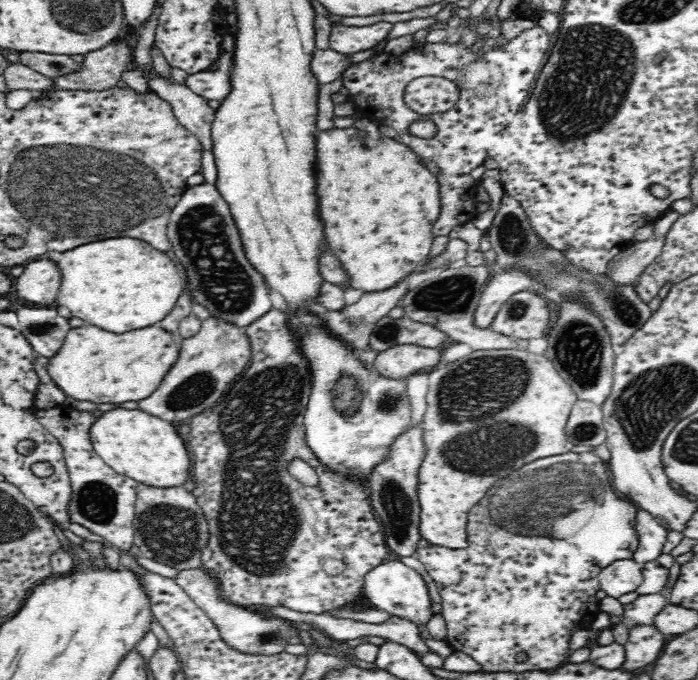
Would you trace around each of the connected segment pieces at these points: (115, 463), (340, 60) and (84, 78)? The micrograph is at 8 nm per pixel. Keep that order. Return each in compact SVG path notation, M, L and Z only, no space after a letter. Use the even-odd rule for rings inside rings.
M114 407L102 411L88 428L88 435L97 455L118 474L128 475L139 483L167 487L182 485L188 478L190 456L183 434L171 422L142 409Z
M316 48L310 65L316 78L326 86L340 80L343 72L352 66L352 61L348 54L340 53L332 48L324 50Z
M116 42L100 50L88 52L82 62L82 72L54 78L54 87L59 90L105 92L113 90L131 64L132 48Z

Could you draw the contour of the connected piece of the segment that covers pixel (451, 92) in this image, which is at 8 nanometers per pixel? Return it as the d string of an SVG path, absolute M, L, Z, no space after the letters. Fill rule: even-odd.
M422 76L409 82L404 90L405 105L416 114L437 115L450 110L459 99L458 87L438 76Z

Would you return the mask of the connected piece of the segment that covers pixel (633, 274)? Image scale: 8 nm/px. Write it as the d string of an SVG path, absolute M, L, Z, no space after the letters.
M676 211L665 212L653 222L654 232L645 241L634 241L614 257L605 272L615 286L634 286L639 276L662 254L665 236L672 223L680 216Z

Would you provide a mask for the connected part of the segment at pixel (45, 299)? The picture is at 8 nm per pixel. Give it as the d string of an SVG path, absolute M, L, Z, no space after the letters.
M53 259L29 261L16 280L16 292L20 299L50 308L58 306L60 286L60 270Z

